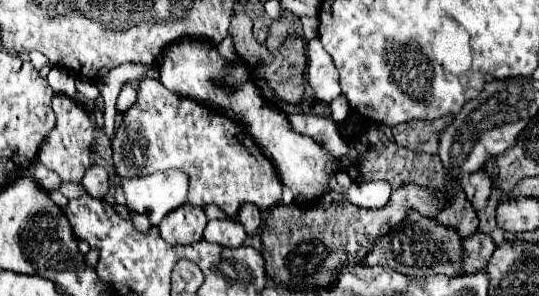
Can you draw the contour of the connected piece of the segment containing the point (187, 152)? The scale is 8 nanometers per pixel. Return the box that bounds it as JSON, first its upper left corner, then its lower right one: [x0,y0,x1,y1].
[112,79,282,215]

